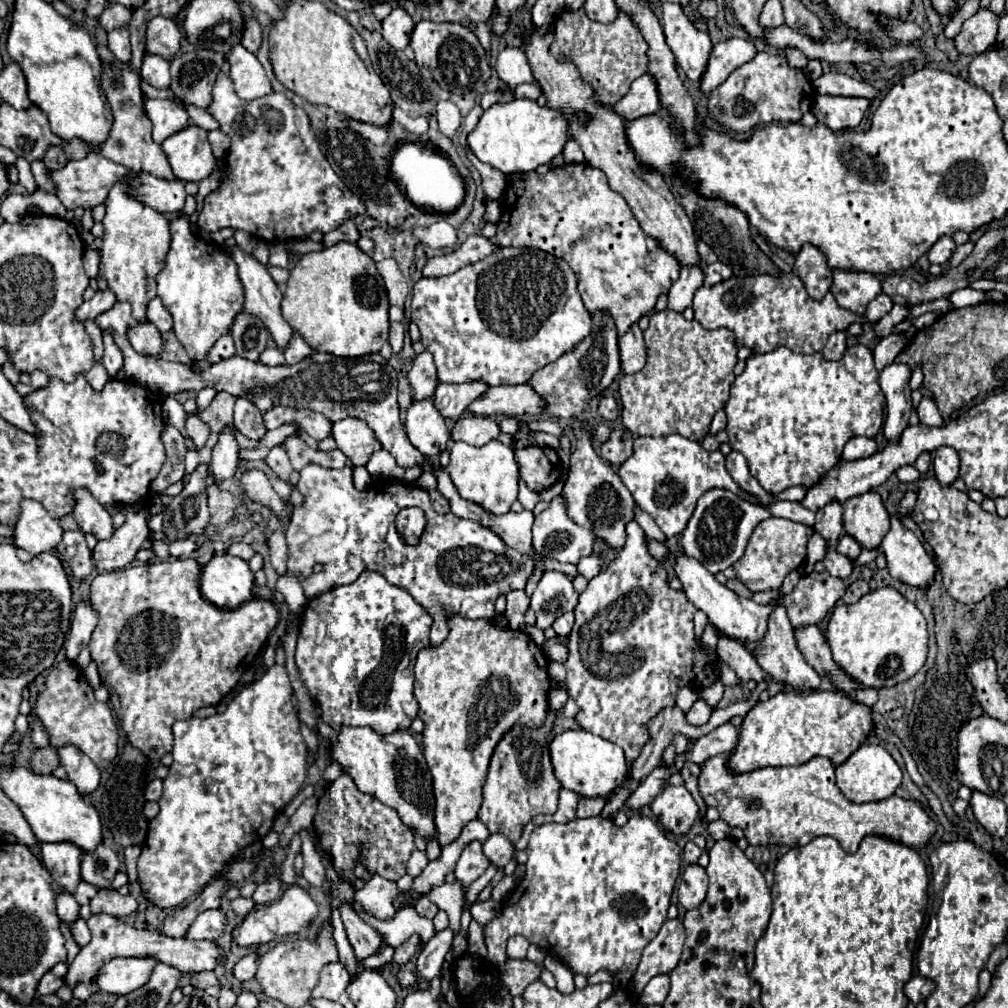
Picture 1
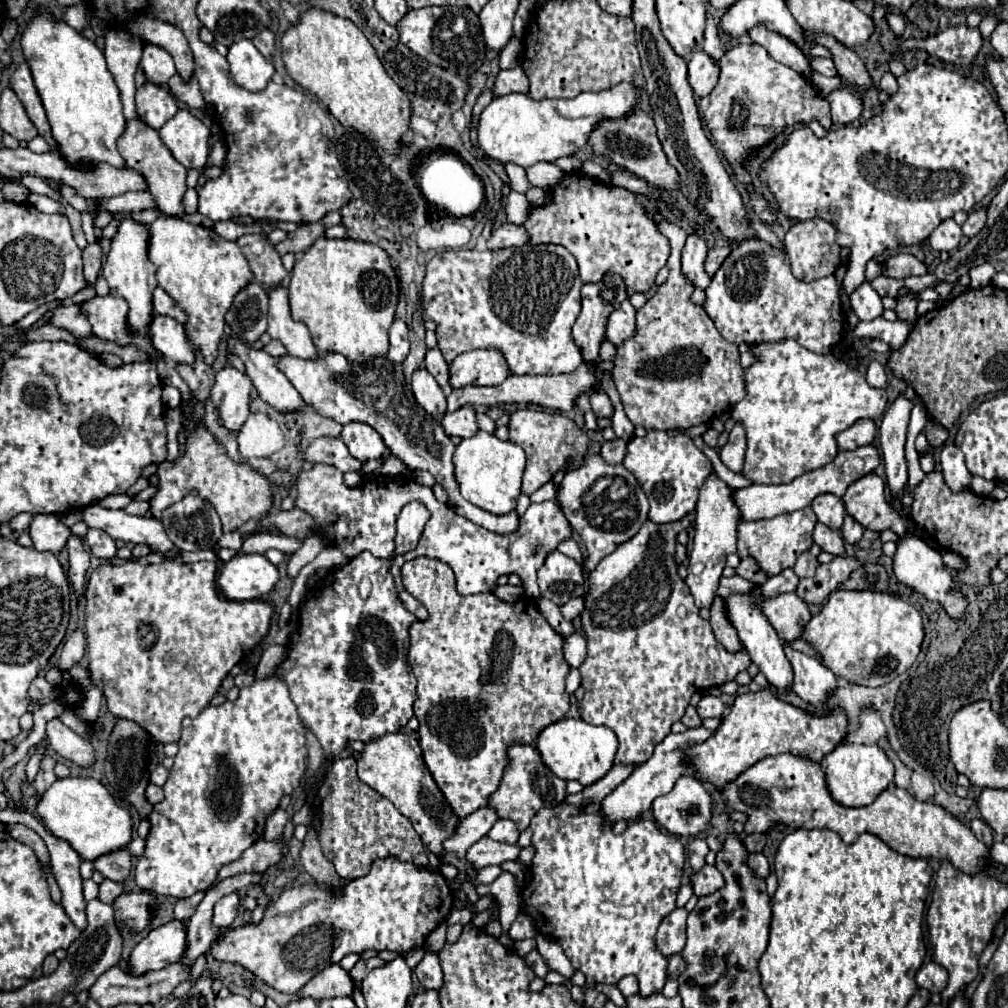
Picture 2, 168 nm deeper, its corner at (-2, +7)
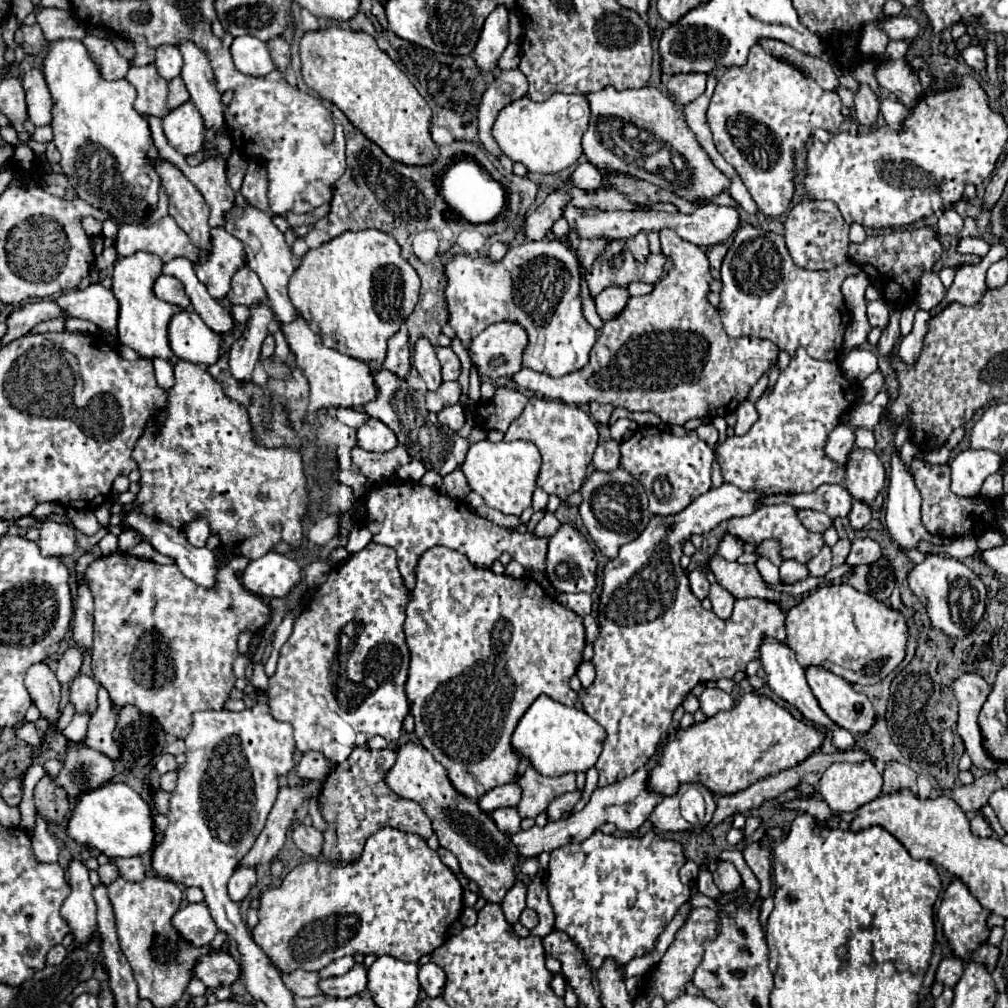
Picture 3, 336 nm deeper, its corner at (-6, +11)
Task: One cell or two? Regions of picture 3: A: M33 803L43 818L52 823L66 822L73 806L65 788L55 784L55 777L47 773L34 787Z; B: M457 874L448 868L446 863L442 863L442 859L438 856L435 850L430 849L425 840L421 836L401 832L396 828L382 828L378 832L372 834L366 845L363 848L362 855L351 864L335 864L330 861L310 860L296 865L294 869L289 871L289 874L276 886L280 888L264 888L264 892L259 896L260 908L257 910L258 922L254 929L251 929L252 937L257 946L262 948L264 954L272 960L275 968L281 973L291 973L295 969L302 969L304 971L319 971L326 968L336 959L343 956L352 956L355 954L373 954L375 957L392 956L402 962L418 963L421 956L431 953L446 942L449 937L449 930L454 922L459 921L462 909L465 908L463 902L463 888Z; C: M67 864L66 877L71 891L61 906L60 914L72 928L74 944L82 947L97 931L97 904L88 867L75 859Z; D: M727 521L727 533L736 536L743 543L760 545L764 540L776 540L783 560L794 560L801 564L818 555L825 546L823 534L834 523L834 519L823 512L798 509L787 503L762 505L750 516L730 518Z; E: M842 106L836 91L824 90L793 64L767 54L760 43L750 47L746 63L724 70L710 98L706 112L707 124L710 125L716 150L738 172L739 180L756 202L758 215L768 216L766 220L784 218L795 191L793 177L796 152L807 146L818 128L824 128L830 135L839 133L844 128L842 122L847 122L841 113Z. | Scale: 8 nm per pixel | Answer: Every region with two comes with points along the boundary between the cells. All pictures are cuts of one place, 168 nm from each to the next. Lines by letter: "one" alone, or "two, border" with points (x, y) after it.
A: one
B: one
C: one
D: two, border (799, 509), (797, 515), (801, 523), (811, 531), (822, 535)
E: one

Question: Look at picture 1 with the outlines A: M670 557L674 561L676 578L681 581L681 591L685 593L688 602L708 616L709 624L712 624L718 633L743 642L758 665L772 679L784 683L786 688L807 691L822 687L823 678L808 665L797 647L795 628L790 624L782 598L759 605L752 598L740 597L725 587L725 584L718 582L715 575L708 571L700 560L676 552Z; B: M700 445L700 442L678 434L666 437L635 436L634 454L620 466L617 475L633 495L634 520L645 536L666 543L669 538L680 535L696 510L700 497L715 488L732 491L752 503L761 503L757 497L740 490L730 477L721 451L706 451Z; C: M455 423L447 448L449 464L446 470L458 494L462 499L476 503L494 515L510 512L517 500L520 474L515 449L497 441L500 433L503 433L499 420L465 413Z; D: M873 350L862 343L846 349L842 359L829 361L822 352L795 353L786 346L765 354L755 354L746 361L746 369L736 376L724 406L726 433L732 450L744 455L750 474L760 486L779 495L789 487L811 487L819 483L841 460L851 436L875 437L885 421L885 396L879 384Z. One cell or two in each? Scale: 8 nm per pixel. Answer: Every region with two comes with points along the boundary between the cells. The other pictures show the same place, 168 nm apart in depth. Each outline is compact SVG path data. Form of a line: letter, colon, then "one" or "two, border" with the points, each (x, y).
A: two, border (781, 601), (771, 608), (762, 636), (756, 640), (746, 639), (742, 641)
B: two, border (635, 504), (655, 522), (668, 539)
C: two, border (451, 440), (464, 440), (476, 446), (481, 446), (494, 439), (496, 440)
D: one

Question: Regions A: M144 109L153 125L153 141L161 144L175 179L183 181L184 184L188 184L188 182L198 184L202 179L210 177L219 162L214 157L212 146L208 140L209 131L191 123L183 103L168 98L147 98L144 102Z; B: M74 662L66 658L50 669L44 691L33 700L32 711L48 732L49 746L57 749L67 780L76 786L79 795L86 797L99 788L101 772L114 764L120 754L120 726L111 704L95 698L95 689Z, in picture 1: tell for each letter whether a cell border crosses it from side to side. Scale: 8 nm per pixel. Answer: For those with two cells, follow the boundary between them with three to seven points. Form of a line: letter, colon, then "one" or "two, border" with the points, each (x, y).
A: two, border (191, 124), (182, 130), (178, 130), (161, 144)
B: two, border (57, 750), (61, 746), (76, 746), (101, 771)

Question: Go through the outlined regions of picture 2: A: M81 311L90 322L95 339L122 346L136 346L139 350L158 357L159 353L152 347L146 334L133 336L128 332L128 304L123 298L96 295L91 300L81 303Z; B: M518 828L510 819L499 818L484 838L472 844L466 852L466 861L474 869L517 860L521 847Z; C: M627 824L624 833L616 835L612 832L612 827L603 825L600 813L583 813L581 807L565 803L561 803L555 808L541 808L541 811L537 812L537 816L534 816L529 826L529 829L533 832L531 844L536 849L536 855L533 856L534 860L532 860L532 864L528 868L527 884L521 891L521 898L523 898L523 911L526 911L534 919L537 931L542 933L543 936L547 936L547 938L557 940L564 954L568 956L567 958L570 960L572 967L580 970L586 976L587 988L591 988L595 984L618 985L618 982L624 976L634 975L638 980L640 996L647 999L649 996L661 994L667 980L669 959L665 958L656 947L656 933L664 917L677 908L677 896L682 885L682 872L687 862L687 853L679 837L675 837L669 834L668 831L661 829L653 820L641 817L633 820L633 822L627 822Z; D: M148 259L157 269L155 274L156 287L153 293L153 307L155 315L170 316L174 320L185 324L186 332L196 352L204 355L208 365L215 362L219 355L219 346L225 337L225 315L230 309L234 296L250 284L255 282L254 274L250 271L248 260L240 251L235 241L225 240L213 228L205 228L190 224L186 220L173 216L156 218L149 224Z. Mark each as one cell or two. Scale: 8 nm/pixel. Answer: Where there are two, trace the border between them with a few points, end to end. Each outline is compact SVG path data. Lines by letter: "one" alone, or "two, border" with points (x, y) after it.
A: one
B: two, border (487, 834), (497, 841), (516, 843)
C: one
D: two, border (156, 285), (158, 284), (186, 313), (187, 319), (185, 323)

